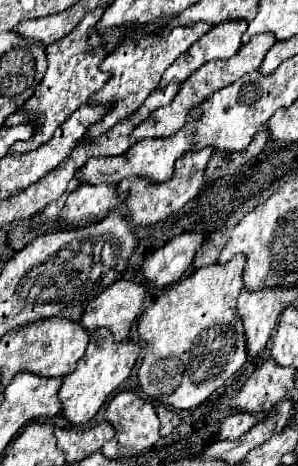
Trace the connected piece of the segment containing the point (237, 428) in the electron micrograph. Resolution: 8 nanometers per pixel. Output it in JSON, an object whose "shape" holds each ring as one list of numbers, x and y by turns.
{"shape":[[234,413,222,421,222,427,216,435,218,441,236,441,240,439,250,427,256,425,256,415,254,413]]}

